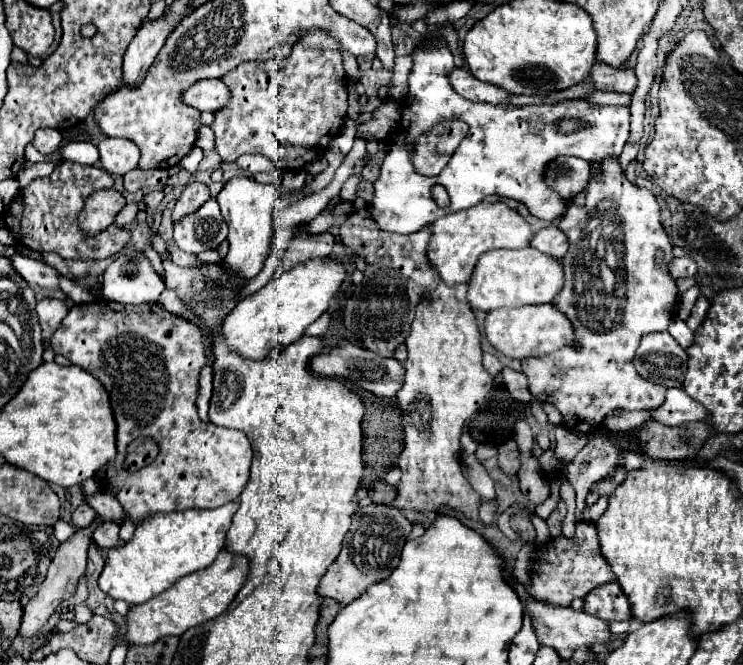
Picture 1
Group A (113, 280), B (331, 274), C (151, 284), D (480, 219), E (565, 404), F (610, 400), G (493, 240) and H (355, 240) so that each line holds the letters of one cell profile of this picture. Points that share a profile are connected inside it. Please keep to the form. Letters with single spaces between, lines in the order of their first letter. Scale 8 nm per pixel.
A C
B
D G
E F
H

